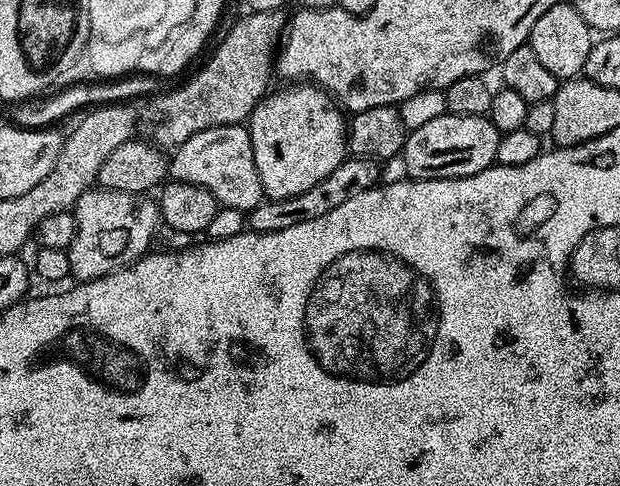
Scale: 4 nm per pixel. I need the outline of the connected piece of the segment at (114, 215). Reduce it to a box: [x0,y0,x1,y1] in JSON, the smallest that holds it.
[66,186,161,282]

